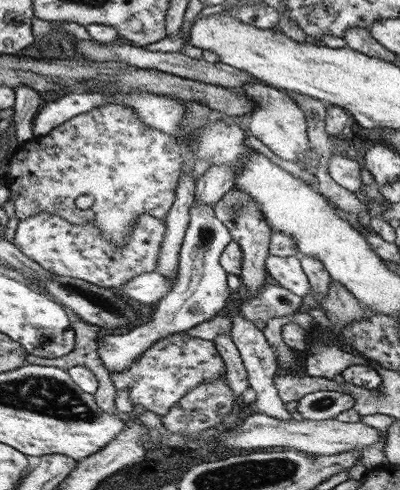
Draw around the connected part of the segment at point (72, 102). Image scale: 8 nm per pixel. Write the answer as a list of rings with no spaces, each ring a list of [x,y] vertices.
[[[77,93],[67,94],[57,100],[49,102],[37,115],[33,121],[34,137],[45,137],[53,128],[59,127],[63,122],[79,115],[91,111],[97,106],[107,106],[111,104],[115,97],[107,99],[101,93]]]

